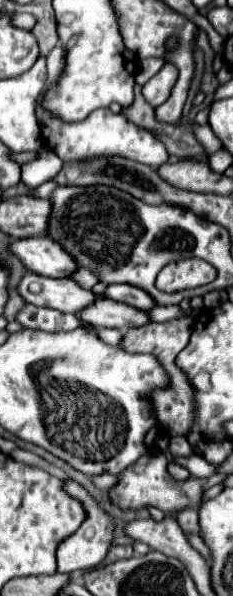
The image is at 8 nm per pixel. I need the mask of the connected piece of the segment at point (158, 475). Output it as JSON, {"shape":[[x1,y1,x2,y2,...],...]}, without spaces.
{"shape":[[153,450,145,456,141,456,133,466,129,466,121,476,115,488,111,488,111,498,121,506,121,508,145,508,145,506,155,506,163,510,165,514,169,512,179,512,185,508,197,508,203,500,203,484,205,480,189,476,183,482,177,482,175,478,169,478,167,472,167,458,163,452]]}

